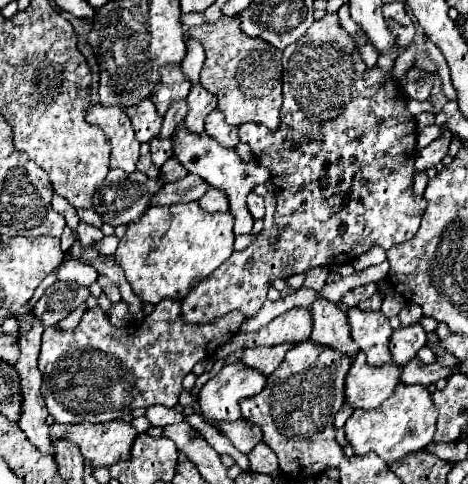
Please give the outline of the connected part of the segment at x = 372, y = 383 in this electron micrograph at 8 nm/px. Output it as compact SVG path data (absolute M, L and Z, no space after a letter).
M359 353L349 369L345 397L347 403L357 409L375 409L395 391L399 383L401 367L397 367L393 361L381 367L371 367L365 359L365 353Z

